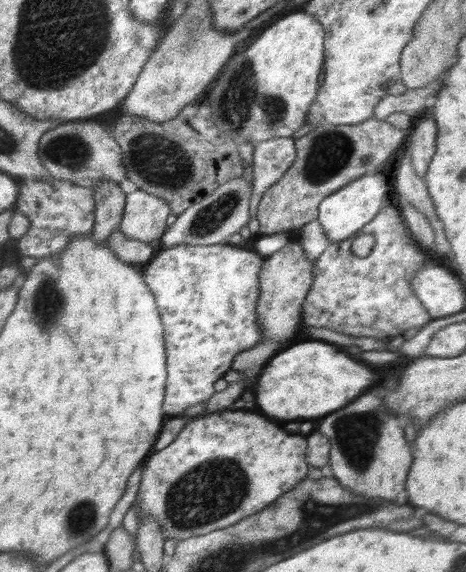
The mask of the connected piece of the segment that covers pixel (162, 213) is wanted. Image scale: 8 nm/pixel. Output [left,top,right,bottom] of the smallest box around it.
[119,189,171,244]

